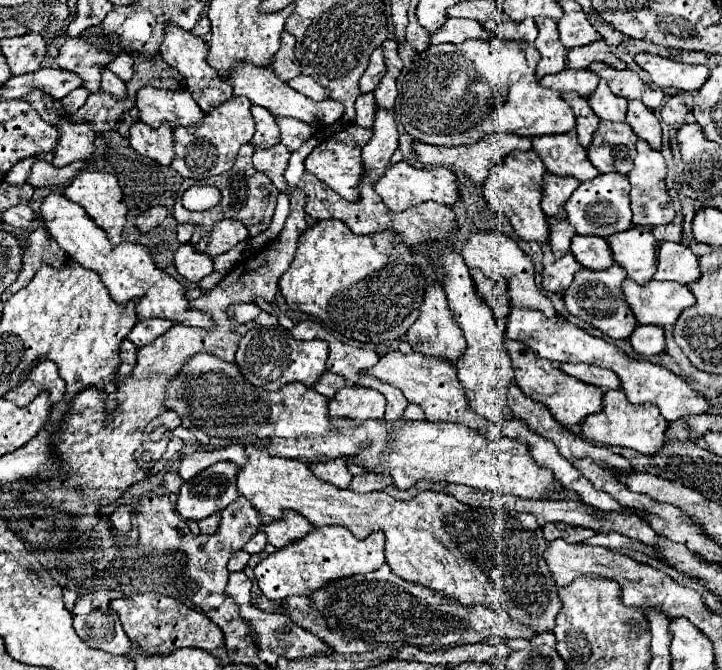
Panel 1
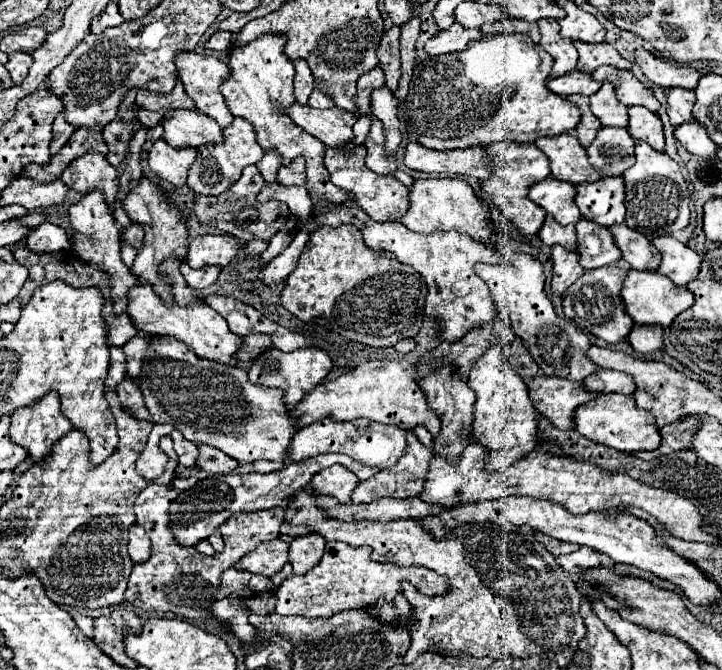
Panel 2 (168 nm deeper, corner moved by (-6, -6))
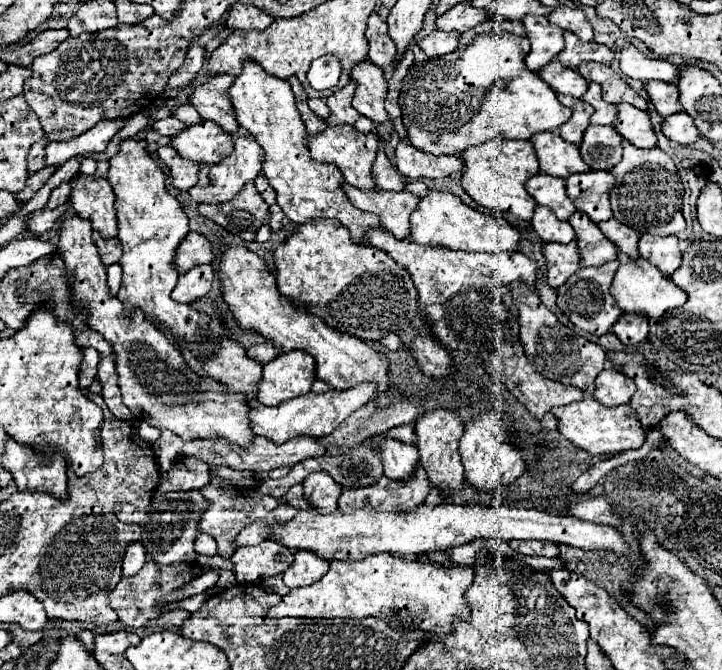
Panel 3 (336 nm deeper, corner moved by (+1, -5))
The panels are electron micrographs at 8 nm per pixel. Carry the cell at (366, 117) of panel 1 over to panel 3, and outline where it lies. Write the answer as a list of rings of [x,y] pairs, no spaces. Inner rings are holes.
[[[379,139],[379,151],[377,151],[377,157],[375,157],[371,175],[373,175],[375,183],[377,183],[381,189],[387,189],[387,191],[401,191],[401,189],[405,189],[403,177],[401,177],[399,171],[389,163],[389,159],[387,159],[387,155],[385,155],[383,139]]]

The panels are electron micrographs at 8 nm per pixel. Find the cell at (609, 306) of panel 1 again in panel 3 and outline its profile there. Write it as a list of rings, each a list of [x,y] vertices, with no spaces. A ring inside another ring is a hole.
[[[609,261],[601,267],[585,267],[579,269],[577,273],[573,273],[569,277],[569,281],[557,289],[557,307],[569,317],[569,321],[591,333],[591,335],[605,335],[611,331],[611,327],[617,323],[617,319],[621,317],[621,309],[619,305],[615,305],[615,299],[609,293],[609,285],[615,277],[615,271],[619,267],[619,261]]]

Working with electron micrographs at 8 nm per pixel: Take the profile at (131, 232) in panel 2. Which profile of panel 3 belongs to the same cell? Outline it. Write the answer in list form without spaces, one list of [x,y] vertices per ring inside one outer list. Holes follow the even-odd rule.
[[[95,231],[93,237],[95,237],[95,245],[97,245],[99,255],[103,257],[103,263],[105,265],[111,265],[111,263],[119,261],[119,257],[121,257],[121,241],[117,237],[107,239],[99,231]]]

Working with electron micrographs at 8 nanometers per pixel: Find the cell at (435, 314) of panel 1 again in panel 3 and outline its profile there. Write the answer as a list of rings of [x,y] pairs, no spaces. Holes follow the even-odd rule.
[[[435,409],[425,413],[415,421],[415,433],[417,433],[417,447],[423,461],[423,467],[427,469],[427,477],[435,489],[441,489],[443,493],[449,493],[451,489],[457,489],[463,485],[463,465],[457,451],[459,437],[463,435],[463,423],[453,409]]]

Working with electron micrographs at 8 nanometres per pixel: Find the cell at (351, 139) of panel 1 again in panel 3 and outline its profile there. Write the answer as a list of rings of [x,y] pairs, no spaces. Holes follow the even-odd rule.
[[[343,183],[341,187],[355,207],[375,213],[381,225],[395,237],[409,237],[409,215],[419,201],[417,195],[409,191],[383,191],[383,189],[363,191],[349,183]]]

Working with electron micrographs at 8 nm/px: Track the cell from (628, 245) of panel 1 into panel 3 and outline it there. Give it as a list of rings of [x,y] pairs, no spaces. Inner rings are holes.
[[[609,219],[609,221],[599,223],[599,229],[605,233],[607,239],[611,239],[619,247],[619,251],[629,255],[631,259],[641,257],[639,255],[639,247],[637,247],[639,237],[637,237],[637,233],[633,229],[629,229],[627,225],[619,223],[617,219]]]

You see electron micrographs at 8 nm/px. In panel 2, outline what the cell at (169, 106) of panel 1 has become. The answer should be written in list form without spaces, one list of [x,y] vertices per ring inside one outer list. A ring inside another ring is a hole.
[[[174,110],[174,116],[166,116],[162,126],[164,140],[174,148],[200,148],[224,140],[222,128],[200,110]]]

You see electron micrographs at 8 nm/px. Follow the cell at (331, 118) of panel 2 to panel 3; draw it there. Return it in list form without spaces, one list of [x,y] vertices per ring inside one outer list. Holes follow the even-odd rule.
[[[323,119],[325,129],[315,133],[315,135],[307,135],[305,145],[311,151],[311,157],[315,157],[317,161],[327,161],[327,163],[335,163],[343,175],[343,179],[351,185],[359,185],[359,189],[373,189],[377,187],[375,181],[371,179],[371,165],[375,159],[375,151],[377,151],[377,135],[375,133],[357,133],[353,129],[353,125],[329,125],[327,119]]]

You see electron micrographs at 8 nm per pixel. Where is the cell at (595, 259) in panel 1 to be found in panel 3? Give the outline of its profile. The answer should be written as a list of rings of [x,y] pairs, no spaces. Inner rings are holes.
[[[575,211],[569,217],[571,227],[575,229],[577,235],[577,247],[579,247],[579,267],[599,267],[611,259],[617,257],[617,249],[613,241],[607,241],[607,237],[603,237],[601,229],[585,215]]]

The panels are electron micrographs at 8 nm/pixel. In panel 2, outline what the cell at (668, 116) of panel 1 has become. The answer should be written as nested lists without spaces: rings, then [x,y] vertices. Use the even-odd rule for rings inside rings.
[[[682,88],[666,90],[666,112],[672,126],[680,126],[692,118],[692,106],[696,102],[694,92]]]

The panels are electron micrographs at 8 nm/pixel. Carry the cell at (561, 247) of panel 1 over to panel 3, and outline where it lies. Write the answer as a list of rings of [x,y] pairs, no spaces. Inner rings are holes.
[[[537,207],[535,215],[531,219],[531,225],[535,229],[535,233],[545,241],[557,241],[557,243],[569,243],[571,239],[575,239],[575,233],[571,229],[571,225],[567,221],[559,221],[551,209],[547,207]]]

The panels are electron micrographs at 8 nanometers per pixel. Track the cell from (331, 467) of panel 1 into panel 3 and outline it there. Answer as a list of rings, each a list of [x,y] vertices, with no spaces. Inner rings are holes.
[[[325,471],[319,473],[311,473],[311,477],[307,477],[303,481],[303,489],[305,489],[305,497],[311,501],[311,505],[327,515],[337,511],[337,501],[343,493],[343,487],[339,487],[337,481],[333,481],[333,477]]]

